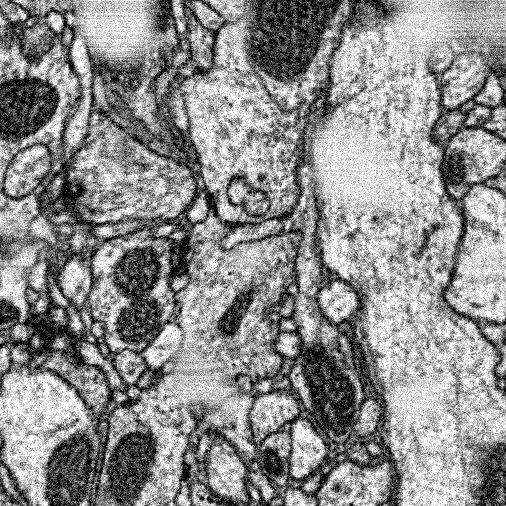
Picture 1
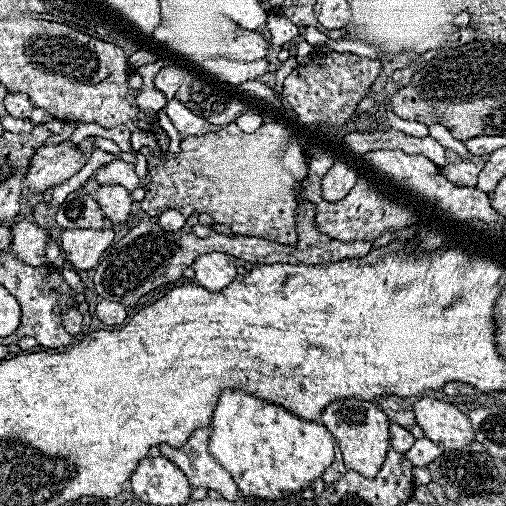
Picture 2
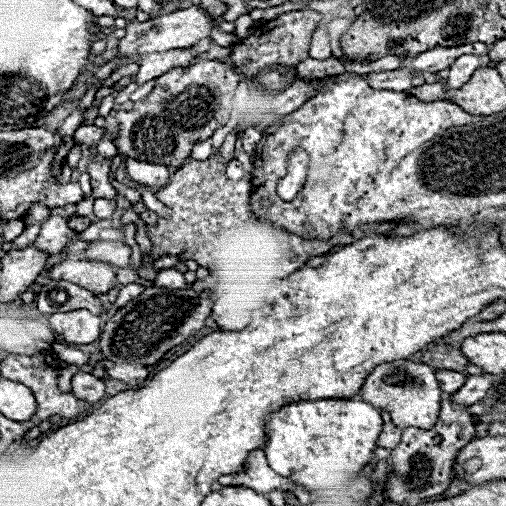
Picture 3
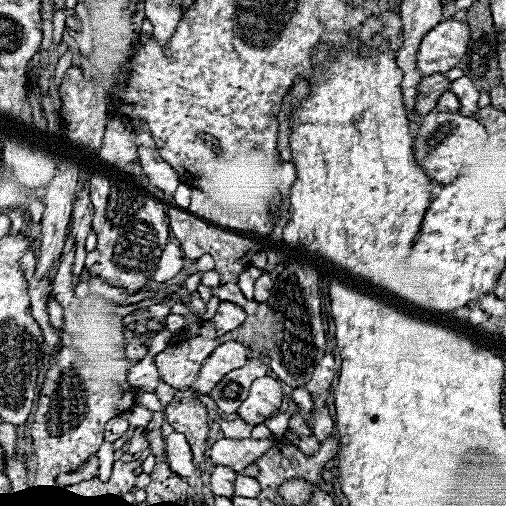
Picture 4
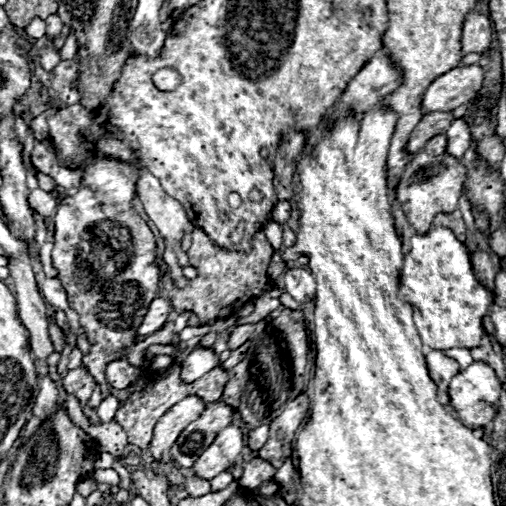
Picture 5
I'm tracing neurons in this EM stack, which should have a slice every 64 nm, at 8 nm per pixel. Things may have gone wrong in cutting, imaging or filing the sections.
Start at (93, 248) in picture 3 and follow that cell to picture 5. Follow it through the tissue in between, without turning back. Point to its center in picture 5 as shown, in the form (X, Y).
(199, 363)

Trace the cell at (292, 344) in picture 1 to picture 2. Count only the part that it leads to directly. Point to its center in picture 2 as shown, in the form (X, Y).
(172, 221)

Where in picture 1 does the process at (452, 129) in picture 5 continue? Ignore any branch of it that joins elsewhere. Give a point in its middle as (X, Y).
(491, 96)

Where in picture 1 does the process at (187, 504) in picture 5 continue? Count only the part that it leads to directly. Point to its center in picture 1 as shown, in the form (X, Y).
(298, 505)

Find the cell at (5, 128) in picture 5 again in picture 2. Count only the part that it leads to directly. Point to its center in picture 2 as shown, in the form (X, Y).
(223, 42)

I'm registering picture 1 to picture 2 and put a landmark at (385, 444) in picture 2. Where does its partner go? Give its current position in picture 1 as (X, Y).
(481, 134)

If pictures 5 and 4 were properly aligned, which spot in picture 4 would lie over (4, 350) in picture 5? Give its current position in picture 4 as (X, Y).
(5, 304)

